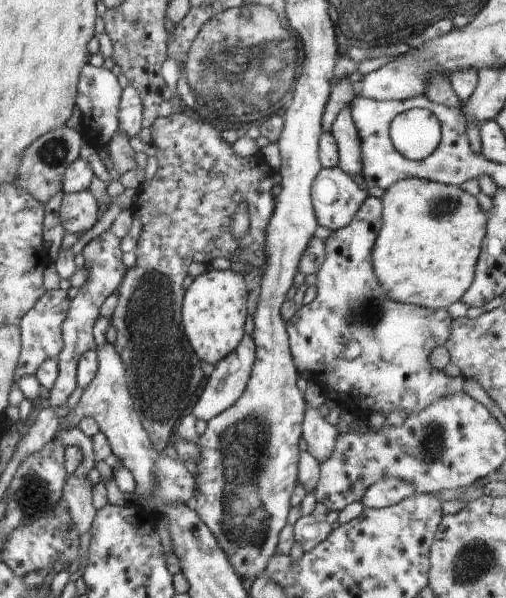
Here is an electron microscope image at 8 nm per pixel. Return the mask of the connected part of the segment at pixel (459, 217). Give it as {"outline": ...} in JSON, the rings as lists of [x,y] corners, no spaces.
{"outline":[[[402,179],[381,197],[382,229],[372,253],[372,269],[382,291],[396,302],[413,304],[430,310],[446,309],[461,301],[473,283],[476,265],[486,235],[488,217],[476,197],[459,186],[430,182],[424,179]]]}

